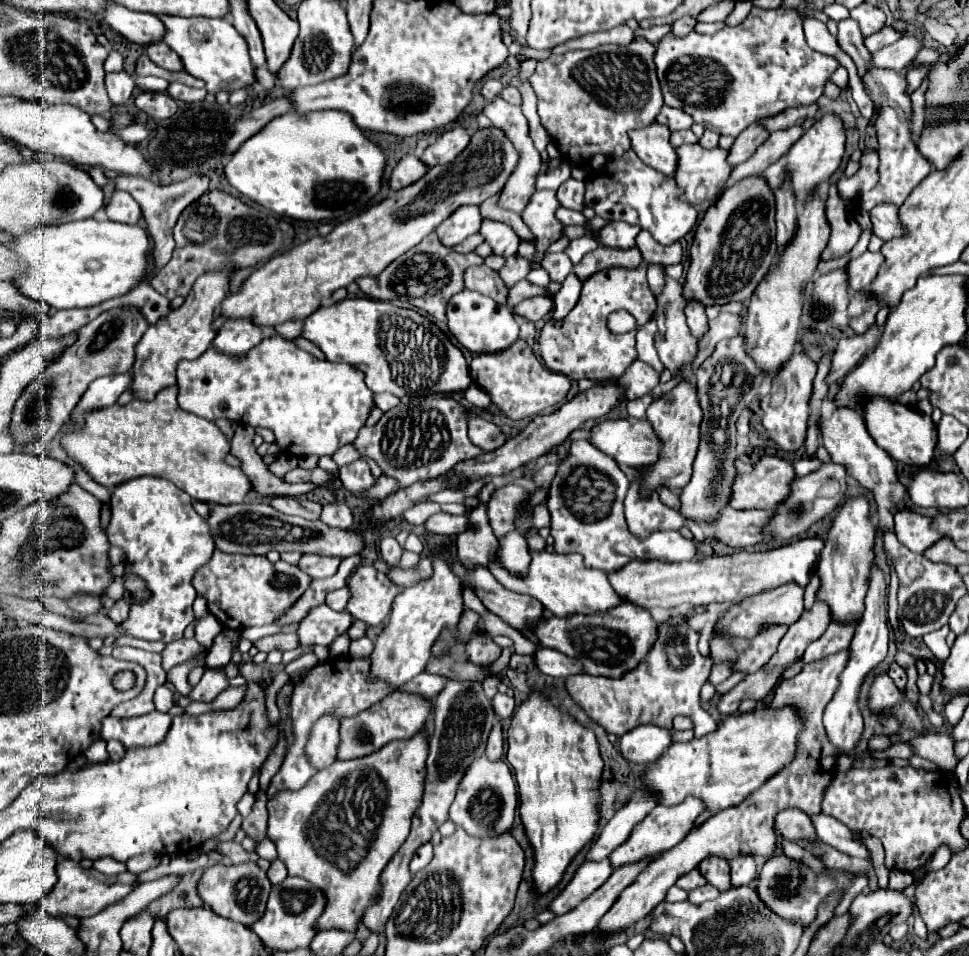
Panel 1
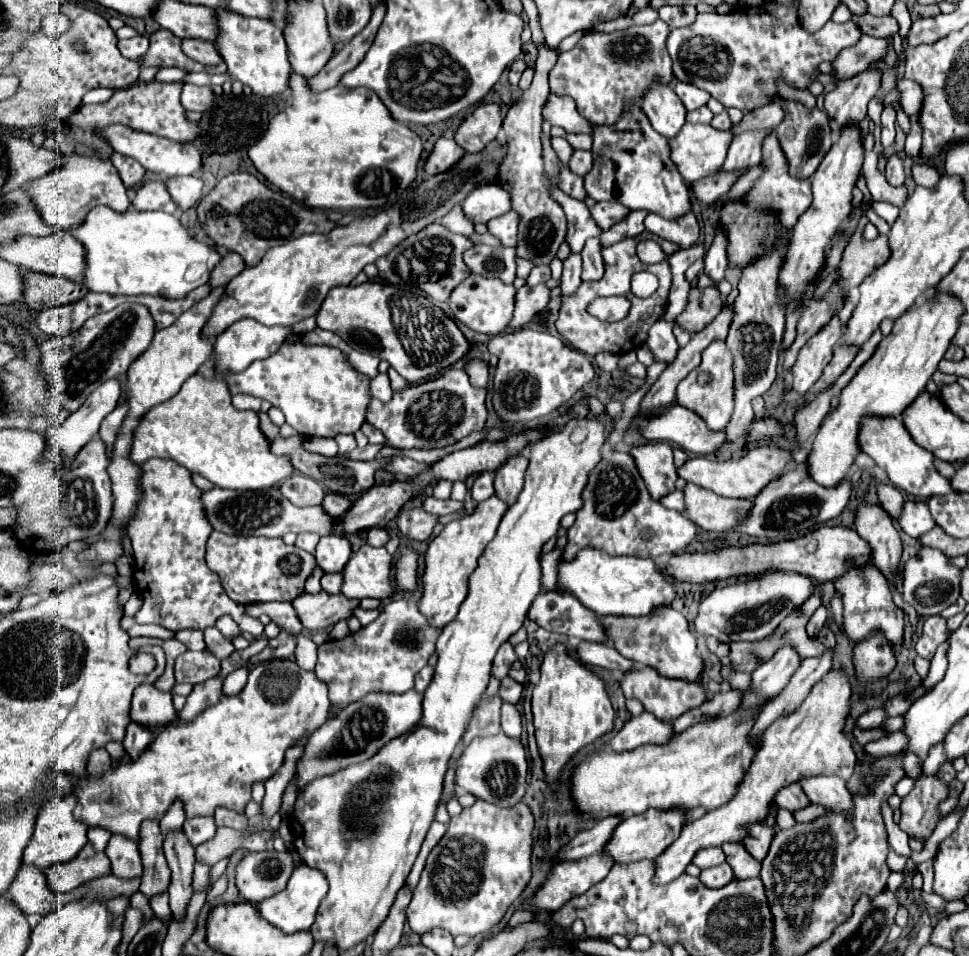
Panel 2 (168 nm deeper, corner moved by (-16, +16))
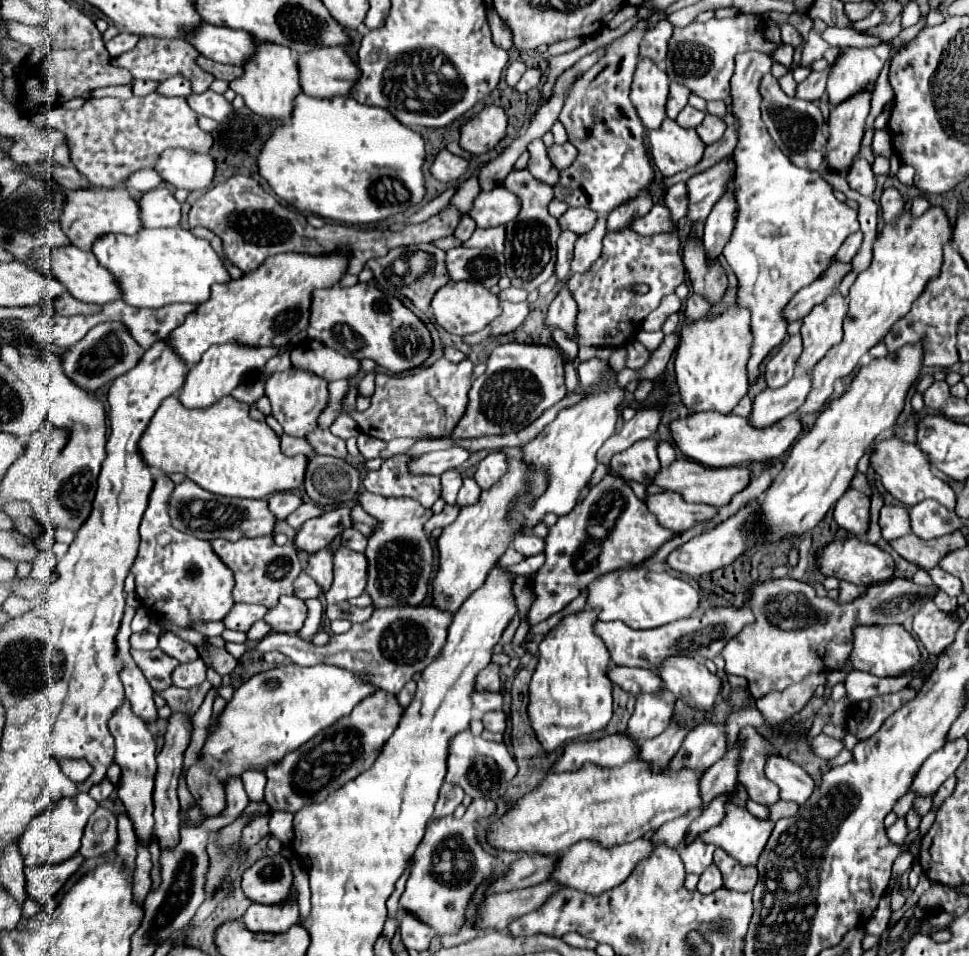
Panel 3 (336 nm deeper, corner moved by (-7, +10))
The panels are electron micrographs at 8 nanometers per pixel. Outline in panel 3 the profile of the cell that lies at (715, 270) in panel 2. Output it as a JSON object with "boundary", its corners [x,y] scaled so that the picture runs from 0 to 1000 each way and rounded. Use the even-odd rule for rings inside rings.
{"boundary":[[[754,190],[750,203],[746,203],[746,207],[736,215],[734,224],[728,230],[725,259],[734,274],[742,270],[742,266],[746,264],[746,257],[752,253],[756,230],[759,230],[759,211],[756,211],[756,190]]]}

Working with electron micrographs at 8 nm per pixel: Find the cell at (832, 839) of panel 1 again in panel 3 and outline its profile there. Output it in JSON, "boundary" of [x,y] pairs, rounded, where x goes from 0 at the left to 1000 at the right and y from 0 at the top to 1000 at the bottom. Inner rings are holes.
{"boundary":[[[794,791],[789,810],[796,818],[800,818],[806,824],[808,837],[818,837],[822,841],[833,839],[833,835],[841,826],[841,816],[820,797],[806,791]]]}

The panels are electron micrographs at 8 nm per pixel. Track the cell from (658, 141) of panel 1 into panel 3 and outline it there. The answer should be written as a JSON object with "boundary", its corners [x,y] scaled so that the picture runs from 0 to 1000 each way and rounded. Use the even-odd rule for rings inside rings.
{"boundary":[[[662,63],[657,67],[653,88],[651,88],[651,107],[668,136],[678,136],[688,123],[688,77],[672,63]]]}

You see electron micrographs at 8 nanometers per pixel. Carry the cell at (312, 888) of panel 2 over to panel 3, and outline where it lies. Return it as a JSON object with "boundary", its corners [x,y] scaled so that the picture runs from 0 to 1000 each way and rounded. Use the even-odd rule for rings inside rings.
{"boundary":[[[300,937],[300,939],[294,939],[288,946],[282,946],[282,948],[259,946],[255,950],[255,954],[251,956],[251,964],[261,975],[292,977],[309,964],[307,939]]]}

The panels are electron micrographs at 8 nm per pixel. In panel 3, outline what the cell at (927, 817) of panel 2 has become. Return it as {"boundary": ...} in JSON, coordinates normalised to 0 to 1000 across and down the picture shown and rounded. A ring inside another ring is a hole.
{"boundary":[[[926,856],[926,860],[915,867],[915,876],[922,883],[932,883],[936,872],[938,872],[938,866],[934,856]]]}

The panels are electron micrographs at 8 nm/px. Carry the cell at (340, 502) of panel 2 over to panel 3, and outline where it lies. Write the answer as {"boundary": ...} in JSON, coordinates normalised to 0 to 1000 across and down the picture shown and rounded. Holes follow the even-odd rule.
{"boundary":[[[315,525],[315,527],[311,527],[311,529],[296,542],[296,548],[302,550],[304,554],[309,554],[317,544],[327,542],[327,540],[331,540],[331,538],[333,538],[333,533],[331,533],[325,525]]]}

